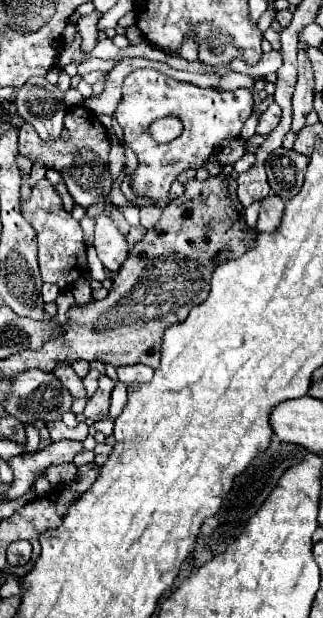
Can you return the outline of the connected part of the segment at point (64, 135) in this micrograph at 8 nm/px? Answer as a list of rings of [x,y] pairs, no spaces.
[[[85,106],[69,108],[65,114],[63,132],[53,142],[45,142],[37,138],[37,132],[33,130],[33,126],[29,126],[29,122],[23,122],[23,126],[19,128],[19,154],[27,156],[33,162],[43,162],[45,168],[57,170],[63,176],[65,186],[73,196],[73,200],[83,208],[95,204],[97,198],[103,198],[107,204],[107,192],[113,188],[115,182],[107,170],[107,156],[111,144],[105,126],[97,118],[99,116],[87,110]]]

